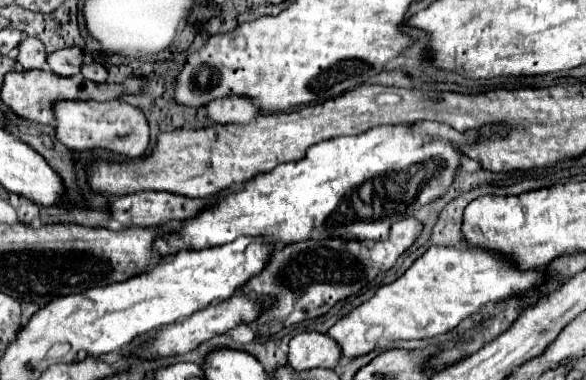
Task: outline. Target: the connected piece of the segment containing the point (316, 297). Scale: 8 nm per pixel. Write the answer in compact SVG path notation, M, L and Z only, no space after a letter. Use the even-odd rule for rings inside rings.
M415 217L401 219L393 223L387 241L345 241L345 239L307 239L301 243L291 243L277 249L269 265L253 277L243 293L247 295L273 295L273 309L265 311L249 327L257 335L273 335L281 327L301 323L305 319L315 319L325 315L337 301L357 293L367 281L375 279L379 273L391 269L395 261L417 241L423 231L423 223Z

